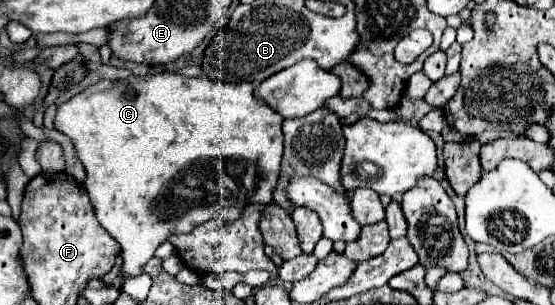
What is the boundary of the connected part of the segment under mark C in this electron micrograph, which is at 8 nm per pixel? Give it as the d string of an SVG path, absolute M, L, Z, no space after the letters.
M157 73L157 75L145 75L145 77L137 77L131 75L129 79L121 79L121 81L99 81L97 85L87 87L85 91L81 91L79 95L75 95L73 99L69 99L67 103L63 103L57 109L57 117L55 117L55 125L61 133L69 135L75 143L77 149L77 157L81 159L85 171L87 171L87 191L95 209L95 215L99 219L99 223L109 231L109 235L121 245L121 257L123 257L123 265L121 265L121 279L127 281L131 277L139 277L143 273L143 265L155 255L155 249L173 233L189 233L193 231L193 227L213 219L223 207L245 207L251 203L269 203L271 193L279 181L279 173L281 173L281 155L283 155L283 131L281 131L281 123L283 117L279 117L279 113L275 113L275 109L271 109L271 105L259 101L259 97L255 97L255 89L252 83L248 81L223 82L211 81L209 77L183 77L179 73Z

